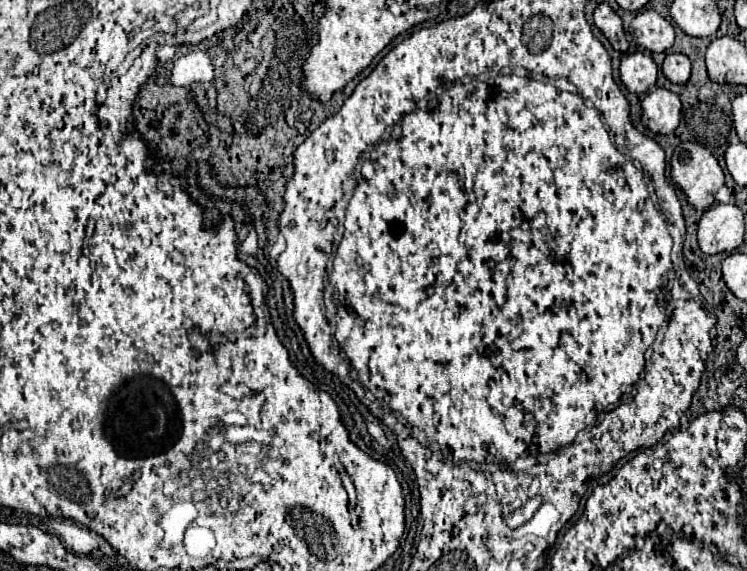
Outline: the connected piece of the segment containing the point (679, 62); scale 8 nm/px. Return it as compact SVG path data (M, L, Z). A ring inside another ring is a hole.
M666 54L662 72L670 82L686 84L690 78L690 58L684 54Z

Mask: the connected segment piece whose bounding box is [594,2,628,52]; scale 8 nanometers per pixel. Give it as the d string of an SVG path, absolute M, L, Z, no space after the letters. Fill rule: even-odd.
M602 2L596 10L594 10L594 24L600 28L600 32L608 38L608 42L612 44L614 50L618 52L626 52L628 50L628 40L622 28L622 20L620 16L610 8L608 2Z

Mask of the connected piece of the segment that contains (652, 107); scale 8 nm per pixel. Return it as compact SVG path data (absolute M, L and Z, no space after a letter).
M656 88L642 100L642 124L654 134L672 134L680 124L680 112L680 98L666 88Z

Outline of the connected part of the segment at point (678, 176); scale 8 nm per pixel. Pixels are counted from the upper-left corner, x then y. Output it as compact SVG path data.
M682 142L674 148L670 176L696 210L710 208L718 188L724 186L724 172L718 160L696 142Z

